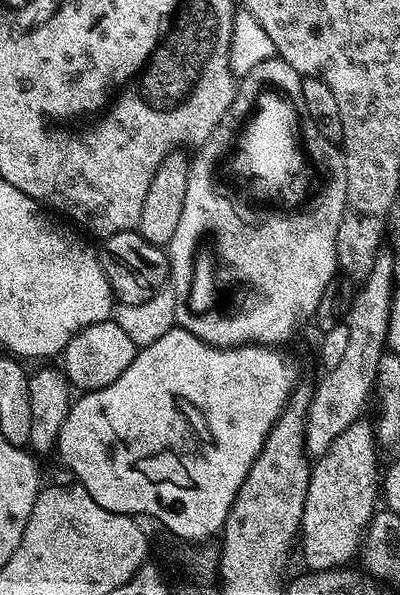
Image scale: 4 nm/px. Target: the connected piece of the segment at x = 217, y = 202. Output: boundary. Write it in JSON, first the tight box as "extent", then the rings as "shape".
{"extent":[180,56,302,231],"shape":[[[275,56],[272,59],[268,59],[267,62],[260,62],[255,68],[248,70],[248,74],[237,79],[232,103],[230,103],[230,106],[225,110],[223,117],[217,122],[216,127],[212,130],[212,134],[210,134],[205,142],[200,144],[191,155],[188,189],[185,195],[183,213],[180,214],[180,218],[184,218],[184,222],[190,220],[194,228],[198,228],[198,230],[202,228],[202,231],[206,228],[210,231],[212,226],[220,226],[220,224],[232,226],[232,222],[230,222],[230,220],[232,220],[230,208],[234,205],[234,202],[229,197],[222,195],[216,188],[216,182],[214,180],[216,164],[220,159],[226,157],[229,151],[230,154],[237,145],[240,138],[240,131],[251,115],[256,105],[256,99],[265,88],[272,87],[273,89],[284,92],[289,92],[288,90],[294,90],[294,92],[296,92],[301,89],[302,77],[296,70],[293,70],[292,66],[289,66],[288,63],[284,65],[284,68],[280,68],[280,66],[278,66],[280,61],[281,59]]]}

